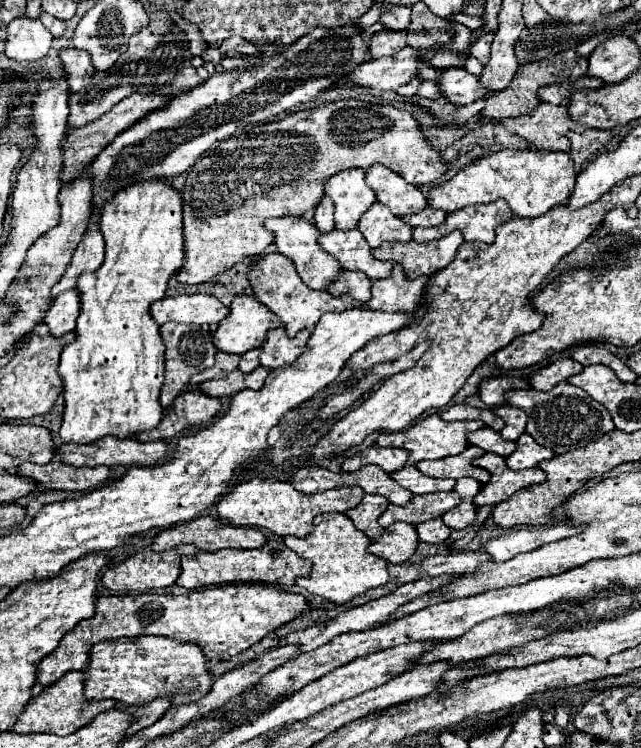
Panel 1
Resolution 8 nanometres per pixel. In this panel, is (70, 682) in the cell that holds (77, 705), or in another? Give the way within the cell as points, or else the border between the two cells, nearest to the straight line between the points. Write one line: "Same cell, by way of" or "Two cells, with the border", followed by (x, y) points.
Same cell, by way of (69, 694)

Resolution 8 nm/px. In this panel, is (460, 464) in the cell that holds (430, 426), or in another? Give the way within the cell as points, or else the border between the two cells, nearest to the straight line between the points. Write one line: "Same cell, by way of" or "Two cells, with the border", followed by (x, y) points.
Two cells, with the border (416, 466), (416, 464), (422, 460), (435, 460), (442, 459), (443, 457), (459, 455), (459, 453), (462, 453), (468, 447), (468, 444)

